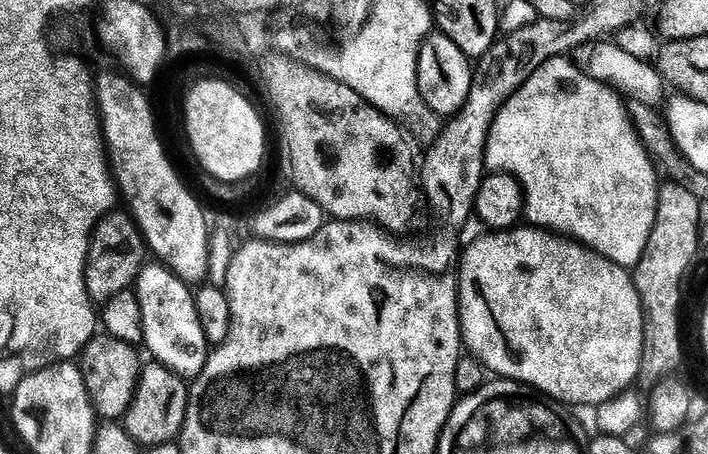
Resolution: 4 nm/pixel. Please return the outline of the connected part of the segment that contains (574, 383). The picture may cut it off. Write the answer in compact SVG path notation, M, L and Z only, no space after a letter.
M515 226L507 231L489 231L489 236L480 236L472 245L463 249L459 257L458 291L460 294L460 334L465 349L484 366L489 373L505 380L517 380L527 384L538 392L543 392L549 400L559 402L564 406L572 404L591 404L597 406L614 399L620 392L625 392L637 383L640 375L640 365L644 363L644 346L646 343L646 321L644 319L644 303L636 289L636 281L630 275L629 269L619 268L613 260L583 244L551 230L535 226Z

